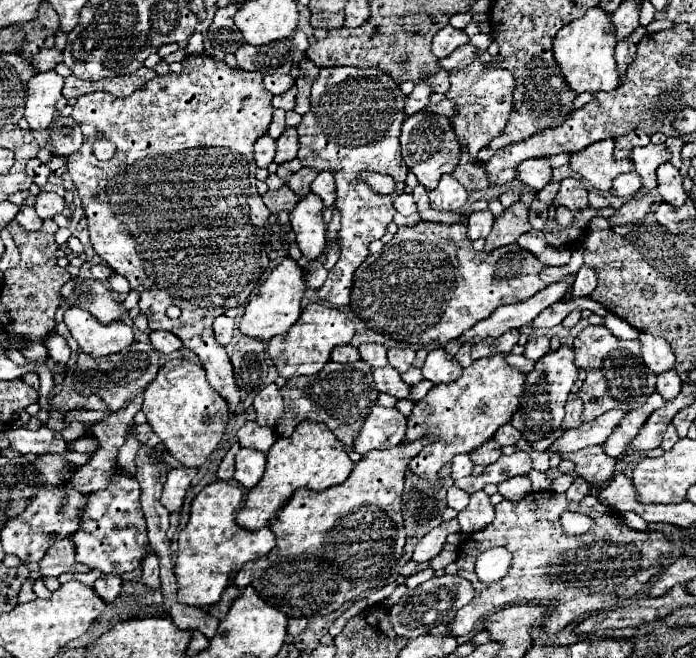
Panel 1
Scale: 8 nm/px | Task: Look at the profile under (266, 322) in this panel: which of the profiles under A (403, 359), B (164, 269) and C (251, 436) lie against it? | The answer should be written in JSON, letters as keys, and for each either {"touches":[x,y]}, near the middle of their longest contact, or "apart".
{"A":"apart","B":{"touches":[252,293]},"C":"apart"}

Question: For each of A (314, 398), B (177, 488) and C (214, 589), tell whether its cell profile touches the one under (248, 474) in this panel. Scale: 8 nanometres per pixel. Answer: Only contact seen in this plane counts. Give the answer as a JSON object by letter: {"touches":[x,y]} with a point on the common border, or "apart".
{"A":"apart","B":"apart","C":{"touches":[240,483]}}

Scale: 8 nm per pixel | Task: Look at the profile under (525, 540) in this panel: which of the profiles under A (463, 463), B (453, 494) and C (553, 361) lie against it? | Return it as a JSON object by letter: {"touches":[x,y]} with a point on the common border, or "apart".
{"A":"apart","B":"apart","C":"apart"}

